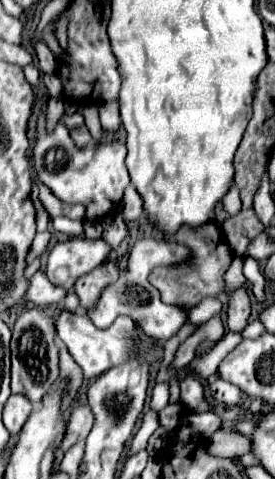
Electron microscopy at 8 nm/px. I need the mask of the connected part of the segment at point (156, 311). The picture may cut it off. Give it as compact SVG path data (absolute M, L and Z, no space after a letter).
M139 239L131 251L129 251L129 259L127 259L127 267L125 271L121 271L119 279L111 285L107 285L97 303L87 309L87 317L93 321L93 325L100 329L108 328L119 315L127 315L131 317L137 327L149 337L153 337L162 341L166 341L173 337L179 327L185 323L187 315L185 311L181 311L179 307L175 305L165 305L161 299L159 299L159 291L147 281L149 273L161 265L171 265L171 263L177 263L179 259L185 261L189 257L189 251L185 245L179 245L175 241L167 241L167 239Z

